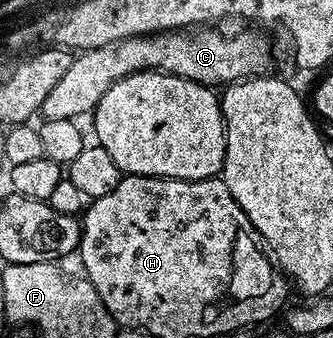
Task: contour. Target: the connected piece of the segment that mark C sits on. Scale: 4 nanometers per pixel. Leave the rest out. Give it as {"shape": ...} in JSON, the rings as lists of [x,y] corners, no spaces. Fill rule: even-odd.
{"shape":[[[192,28],[146,34],[143,38],[123,38],[121,42],[77,53],[62,80],[58,80],[58,84],[54,84],[53,90],[46,95],[46,100],[42,100],[39,113],[50,120],[76,120],[81,117],[79,114],[91,115],[114,83],[140,70],[176,74],[179,78],[188,78],[213,88],[269,73],[272,54],[268,51],[267,40],[258,31],[219,34],[216,30],[219,29]]]}

